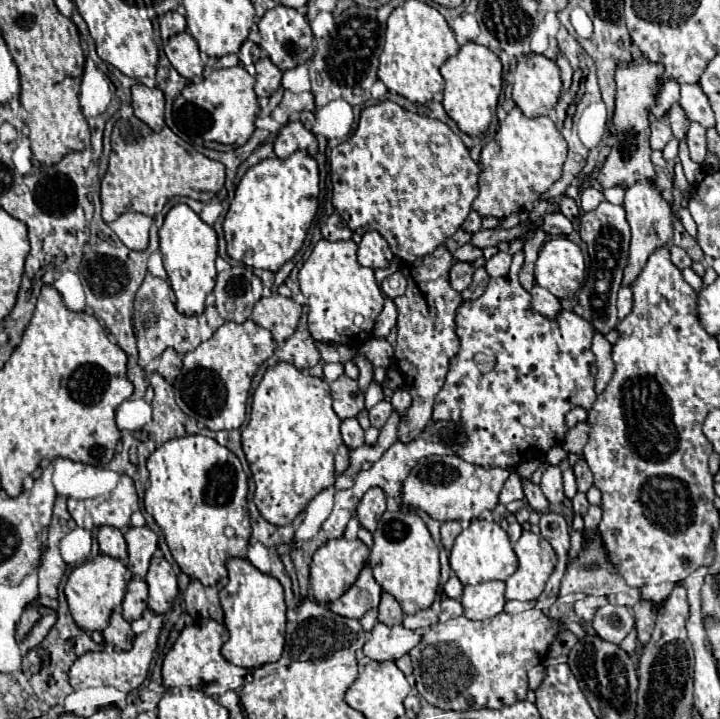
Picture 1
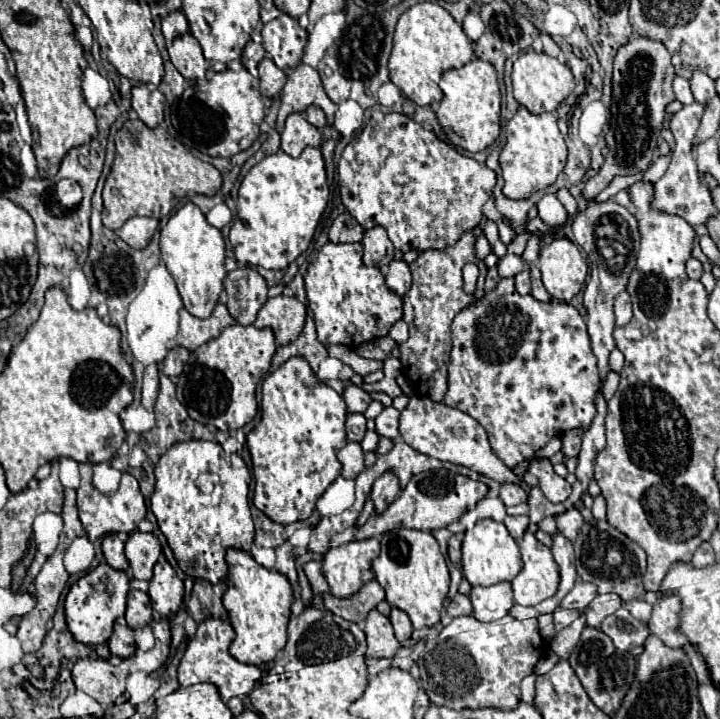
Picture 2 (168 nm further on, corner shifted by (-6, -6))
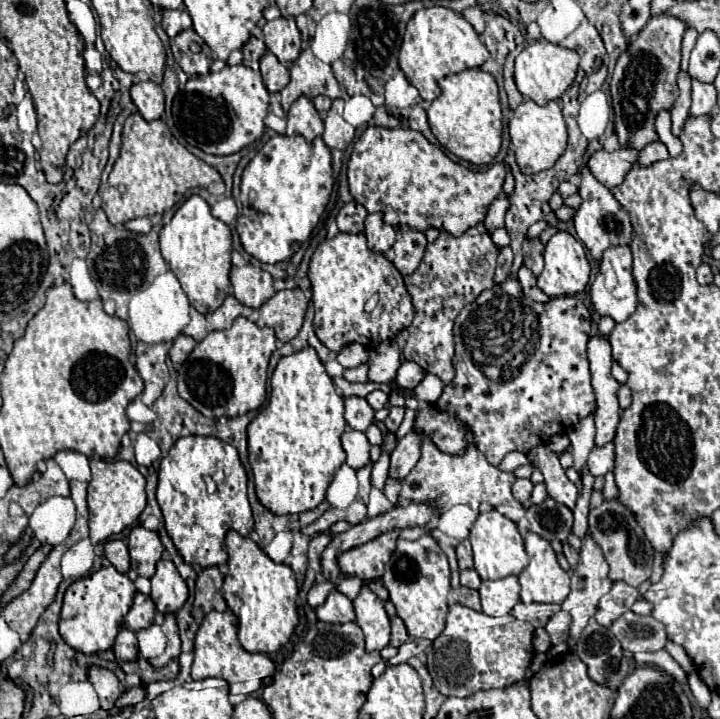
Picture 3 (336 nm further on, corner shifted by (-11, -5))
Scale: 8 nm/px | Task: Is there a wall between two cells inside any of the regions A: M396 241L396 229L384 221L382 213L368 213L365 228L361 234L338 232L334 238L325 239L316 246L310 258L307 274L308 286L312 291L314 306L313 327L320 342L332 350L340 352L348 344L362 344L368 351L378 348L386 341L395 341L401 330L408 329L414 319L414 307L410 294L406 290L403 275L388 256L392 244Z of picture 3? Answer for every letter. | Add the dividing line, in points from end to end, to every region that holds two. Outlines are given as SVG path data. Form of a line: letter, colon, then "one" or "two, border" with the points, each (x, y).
A: two, border (363, 232), (366, 244), (371, 249), (387, 255)

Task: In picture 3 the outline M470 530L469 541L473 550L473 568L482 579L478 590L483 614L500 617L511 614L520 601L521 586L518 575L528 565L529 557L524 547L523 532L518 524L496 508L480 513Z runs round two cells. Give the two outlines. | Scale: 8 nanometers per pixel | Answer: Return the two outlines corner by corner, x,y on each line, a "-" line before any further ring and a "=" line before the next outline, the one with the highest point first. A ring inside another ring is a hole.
496,508
490,512
480,513
470,530
469,541
473,550
473,568
482,581
499,580
506,576
518,576
528,565
529,557
524,547
523,532
518,524
=
511,575
499,580
484,580
478,590
483,614
500,617
511,614
520,601
521,586
518,576

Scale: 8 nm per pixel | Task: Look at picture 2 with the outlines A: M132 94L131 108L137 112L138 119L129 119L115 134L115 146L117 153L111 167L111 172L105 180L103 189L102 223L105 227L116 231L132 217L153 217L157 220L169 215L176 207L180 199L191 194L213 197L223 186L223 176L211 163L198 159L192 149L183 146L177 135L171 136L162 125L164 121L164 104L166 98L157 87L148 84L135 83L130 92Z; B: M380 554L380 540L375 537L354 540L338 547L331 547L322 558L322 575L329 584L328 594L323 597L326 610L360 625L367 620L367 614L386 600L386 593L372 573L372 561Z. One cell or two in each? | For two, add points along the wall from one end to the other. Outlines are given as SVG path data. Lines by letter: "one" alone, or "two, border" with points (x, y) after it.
A: two, border (138, 119), (142, 120), (150, 128), (161, 125)
B: two, border (373, 579), (348, 596), (336, 597), (333, 594), (328, 594)

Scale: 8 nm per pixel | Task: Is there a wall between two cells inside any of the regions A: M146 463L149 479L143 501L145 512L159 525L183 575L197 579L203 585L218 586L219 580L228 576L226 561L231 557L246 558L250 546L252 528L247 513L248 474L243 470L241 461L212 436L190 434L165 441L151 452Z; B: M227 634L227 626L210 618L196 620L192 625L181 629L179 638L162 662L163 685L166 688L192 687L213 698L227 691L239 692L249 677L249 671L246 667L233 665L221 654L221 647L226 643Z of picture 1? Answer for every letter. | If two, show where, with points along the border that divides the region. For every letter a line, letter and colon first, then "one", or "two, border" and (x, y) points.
A: one
B: one

